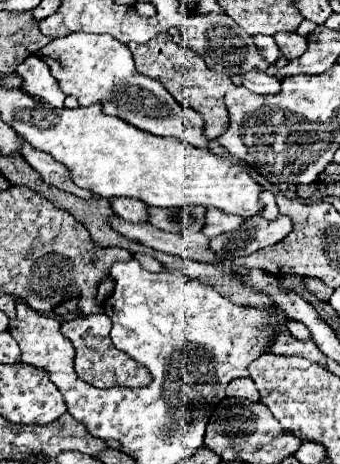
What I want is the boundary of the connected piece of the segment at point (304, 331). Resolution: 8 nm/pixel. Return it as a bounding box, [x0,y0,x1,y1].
[287,321,311,341]

